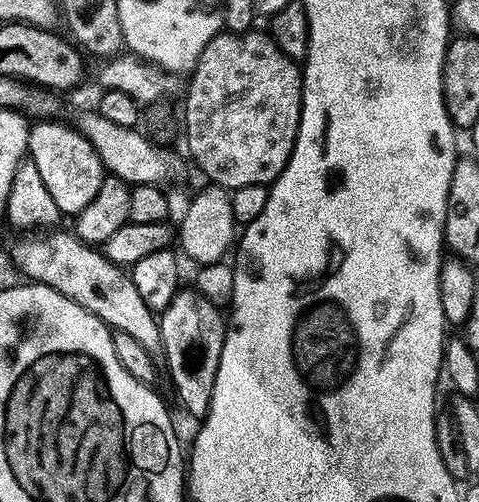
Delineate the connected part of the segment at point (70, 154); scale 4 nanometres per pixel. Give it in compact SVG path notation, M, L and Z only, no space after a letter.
M37 120L29 126L28 157L39 172L51 200L60 208L62 215L80 214L99 192L107 177L105 166L95 148L86 140L80 129L64 126L58 120Z

